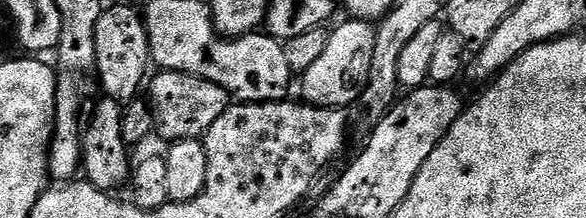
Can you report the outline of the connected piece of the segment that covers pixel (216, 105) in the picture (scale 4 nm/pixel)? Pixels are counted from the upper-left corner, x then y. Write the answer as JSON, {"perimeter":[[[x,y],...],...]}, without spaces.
{"perimeter":[[[159,71],[156,74],[149,81],[149,104],[155,110],[158,136],[163,136],[167,143],[202,138],[227,109],[229,95],[217,87],[217,83],[209,83],[204,77],[194,77],[188,73]]]}

